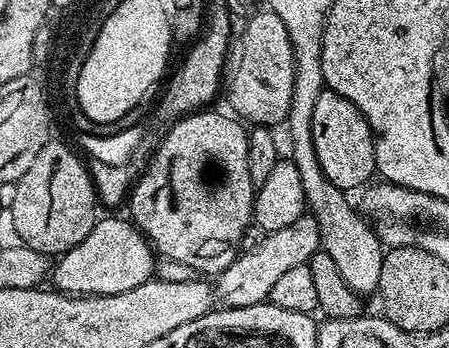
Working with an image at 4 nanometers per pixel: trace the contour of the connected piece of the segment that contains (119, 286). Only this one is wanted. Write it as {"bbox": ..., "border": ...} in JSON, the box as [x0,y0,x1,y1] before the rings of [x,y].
{"bbox":[51,216,155,297],"border":[[[102,216],[94,223],[93,230],[83,243],[56,258],[51,269],[51,281],[60,292],[106,297],[126,293],[131,291],[131,287],[139,287],[151,280],[155,250],[132,221],[121,217]]]}

